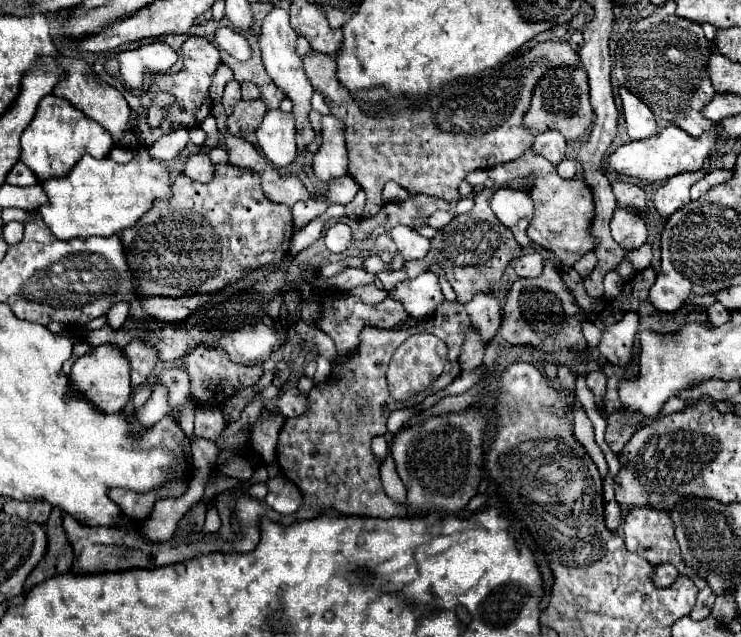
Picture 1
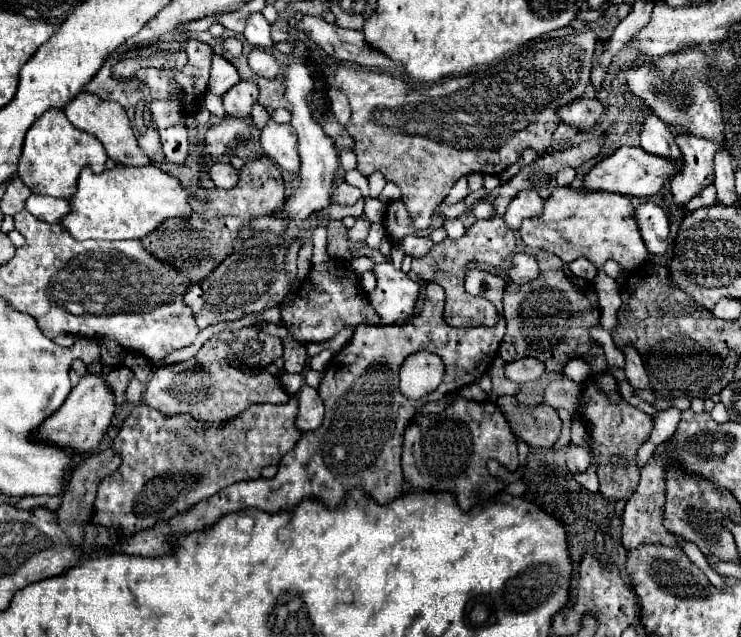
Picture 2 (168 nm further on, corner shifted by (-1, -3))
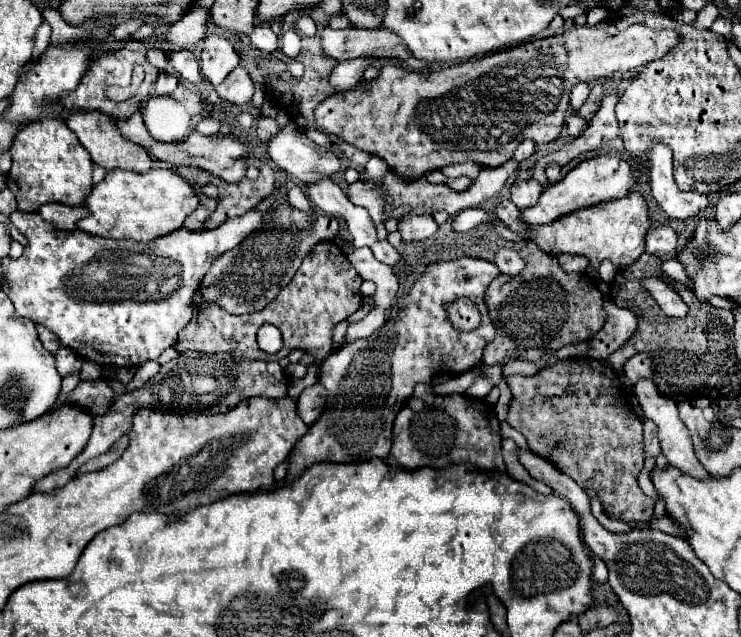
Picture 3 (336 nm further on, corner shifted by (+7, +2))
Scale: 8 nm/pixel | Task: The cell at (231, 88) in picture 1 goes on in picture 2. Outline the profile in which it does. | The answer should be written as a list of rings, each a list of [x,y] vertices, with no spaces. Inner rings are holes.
[[[238,82],[224,94],[224,110],[228,116],[250,116],[252,104],[258,100],[258,86],[252,82]]]

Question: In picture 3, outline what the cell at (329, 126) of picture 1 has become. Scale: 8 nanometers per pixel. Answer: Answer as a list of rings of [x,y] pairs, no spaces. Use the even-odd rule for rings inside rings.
[[[360,59],[360,61],[344,61],[344,63],[338,63],[334,67],[334,71],[330,73],[330,87],[334,89],[334,93],[344,93],[344,91],[350,91],[352,87],[356,87],[362,79],[362,73],[364,69],[372,65],[370,59]]]

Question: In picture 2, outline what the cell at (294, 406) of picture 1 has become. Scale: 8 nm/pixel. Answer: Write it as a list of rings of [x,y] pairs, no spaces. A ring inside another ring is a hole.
[[[304,384],[298,392],[298,428],[304,432],[304,428],[312,428],[316,430],[322,424],[324,418],[324,402],[320,400],[318,392],[314,388],[310,388],[308,384]]]

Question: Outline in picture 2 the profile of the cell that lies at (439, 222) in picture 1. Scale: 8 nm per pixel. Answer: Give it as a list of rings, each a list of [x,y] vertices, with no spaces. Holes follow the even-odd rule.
[[[460,218],[446,220],[446,222],[444,222],[444,228],[446,228],[446,232],[448,232],[448,238],[460,238],[460,236],[464,236],[464,232],[466,232],[466,226],[462,224]]]

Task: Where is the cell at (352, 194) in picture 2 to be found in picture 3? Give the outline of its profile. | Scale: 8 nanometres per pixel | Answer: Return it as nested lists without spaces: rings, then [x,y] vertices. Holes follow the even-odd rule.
[[[356,181],[356,183],[350,183],[348,189],[346,189],[346,197],[354,203],[354,205],[360,205],[360,207],[366,207],[370,217],[374,219],[376,227],[378,227],[378,239],[386,239],[386,229],[382,227],[384,225],[384,197],[382,197],[382,189],[380,187],[374,187],[372,181]]]

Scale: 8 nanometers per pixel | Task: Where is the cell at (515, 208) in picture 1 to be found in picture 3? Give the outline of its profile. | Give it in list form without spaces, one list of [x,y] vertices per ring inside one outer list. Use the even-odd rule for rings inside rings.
[[[534,179],[516,181],[516,183],[512,183],[512,187],[510,187],[510,201],[512,201],[518,209],[528,209],[528,207],[534,207],[534,205],[536,205],[540,193],[542,193],[542,189],[540,189],[540,185],[534,183]]]

